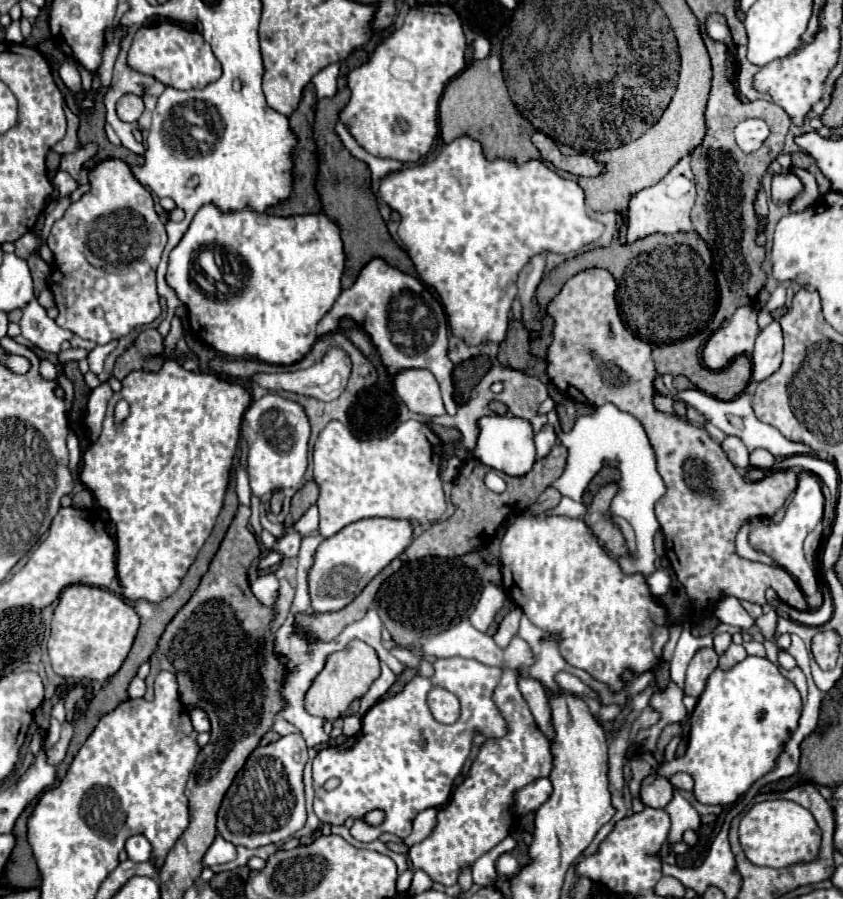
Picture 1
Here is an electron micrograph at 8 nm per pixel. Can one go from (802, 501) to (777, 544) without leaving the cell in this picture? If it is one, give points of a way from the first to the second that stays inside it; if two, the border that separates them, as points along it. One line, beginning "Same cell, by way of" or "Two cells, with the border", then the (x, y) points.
Same cell, by way of (790, 524), (776, 540)

